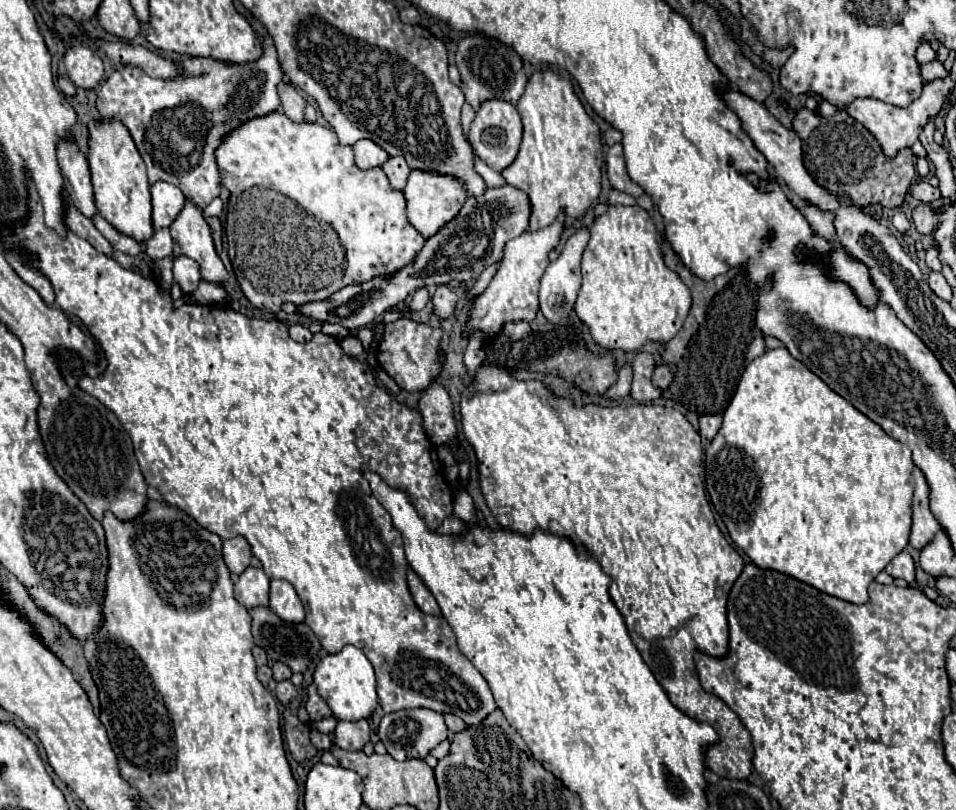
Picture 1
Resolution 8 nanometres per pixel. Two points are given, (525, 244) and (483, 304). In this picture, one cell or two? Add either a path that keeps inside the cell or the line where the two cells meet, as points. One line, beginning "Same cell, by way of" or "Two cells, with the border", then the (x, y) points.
Same cell, by way of (512, 269), (494, 291)

